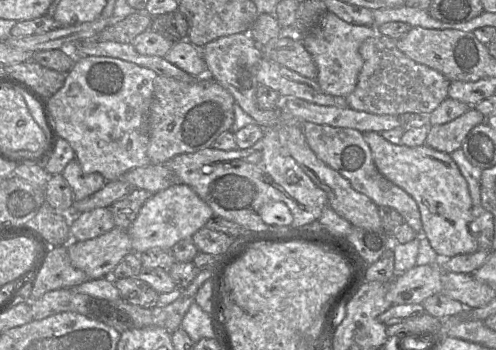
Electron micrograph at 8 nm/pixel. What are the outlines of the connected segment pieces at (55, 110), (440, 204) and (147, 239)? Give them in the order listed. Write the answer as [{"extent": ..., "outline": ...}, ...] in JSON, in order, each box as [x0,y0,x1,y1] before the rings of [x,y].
[{"extent":[49,57,156,182],"outline":[[[75,57],[75,63],[67,73],[63,87],[50,98],[49,108],[58,134],[73,148],[75,159],[84,173],[99,173],[108,182],[120,179],[132,169],[150,164],[147,155],[149,113],[156,76],[148,68],[117,58]]]},{"extent":[362,132,478,260],"outline":[[[365,132],[362,135],[379,173],[417,203],[423,235],[440,260],[477,251],[478,244],[470,232],[472,200],[468,185],[451,156],[425,144],[417,147],[394,145],[377,132]]]},{"extent":[127,183,213,254],"outline":[[[178,183],[152,194],[127,228],[132,251],[140,254],[151,248],[171,250],[178,241],[190,238],[213,215],[212,209],[186,184]]]}]

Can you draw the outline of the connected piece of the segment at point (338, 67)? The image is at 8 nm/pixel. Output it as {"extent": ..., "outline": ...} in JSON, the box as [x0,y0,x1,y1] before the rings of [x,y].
{"extent":[302,12,378,97],"outline":[[[326,12],[318,24],[302,37],[304,48],[311,54],[318,68],[316,82],[323,92],[332,96],[347,97],[354,91],[363,66],[359,48],[366,39],[377,34],[378,29],[374,25],[351,25],[332,12]]]}

